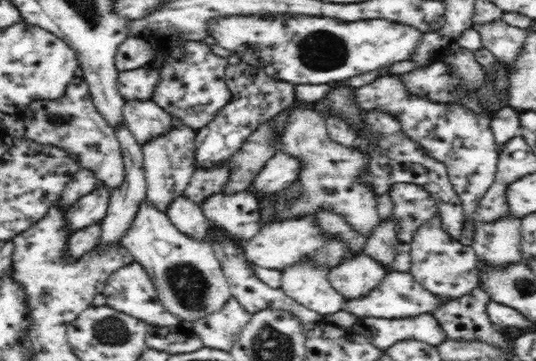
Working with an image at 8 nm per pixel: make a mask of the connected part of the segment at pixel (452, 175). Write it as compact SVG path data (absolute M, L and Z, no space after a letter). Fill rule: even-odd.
M400 75L380 76L358 87L356 96L361 111L379 109L396 116L410 139L417 140L430 156L445 164L449 180L463 203L464 223L476 222L478 203L495 180L499 162L490 116L476 115L461 103L434 103L426 95L410 92Z

